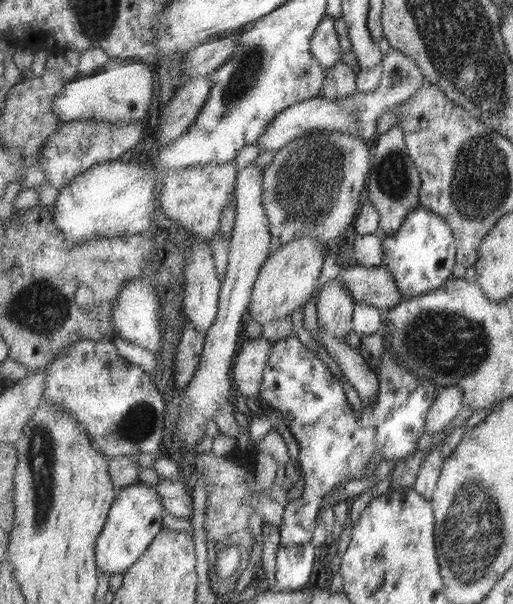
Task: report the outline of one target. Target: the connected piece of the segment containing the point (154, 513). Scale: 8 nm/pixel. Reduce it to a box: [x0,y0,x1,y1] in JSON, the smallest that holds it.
[96,483,166,574]

